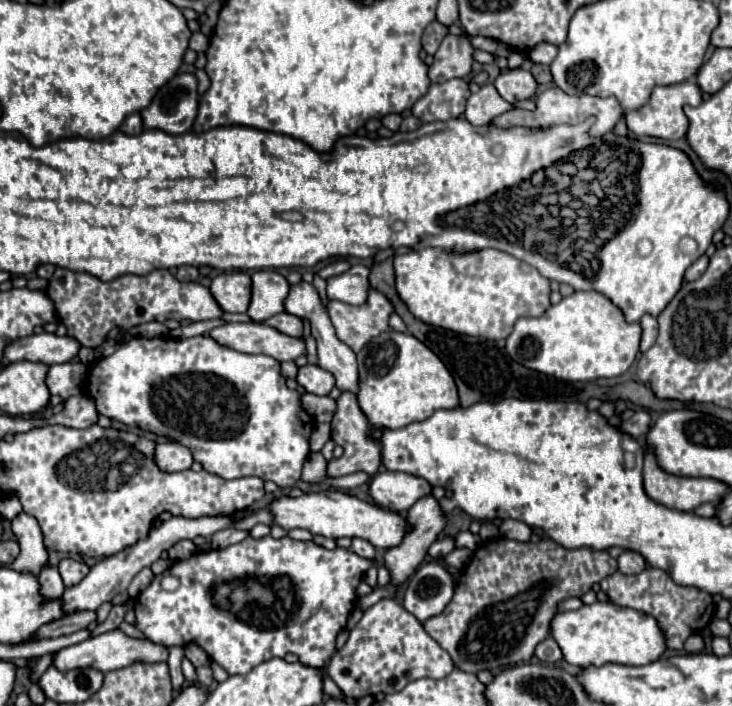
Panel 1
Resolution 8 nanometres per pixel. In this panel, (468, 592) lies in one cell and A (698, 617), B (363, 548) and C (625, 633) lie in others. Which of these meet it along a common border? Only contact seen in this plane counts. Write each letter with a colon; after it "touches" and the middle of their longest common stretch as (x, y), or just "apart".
A: touches (608, 575)
B: apart
C: touches (550, 622)

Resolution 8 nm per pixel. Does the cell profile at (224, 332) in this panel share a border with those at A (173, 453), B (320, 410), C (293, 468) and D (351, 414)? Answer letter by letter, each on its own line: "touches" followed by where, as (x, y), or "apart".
A: apart
B: apart
C: touches (241, 351)
D: apart

